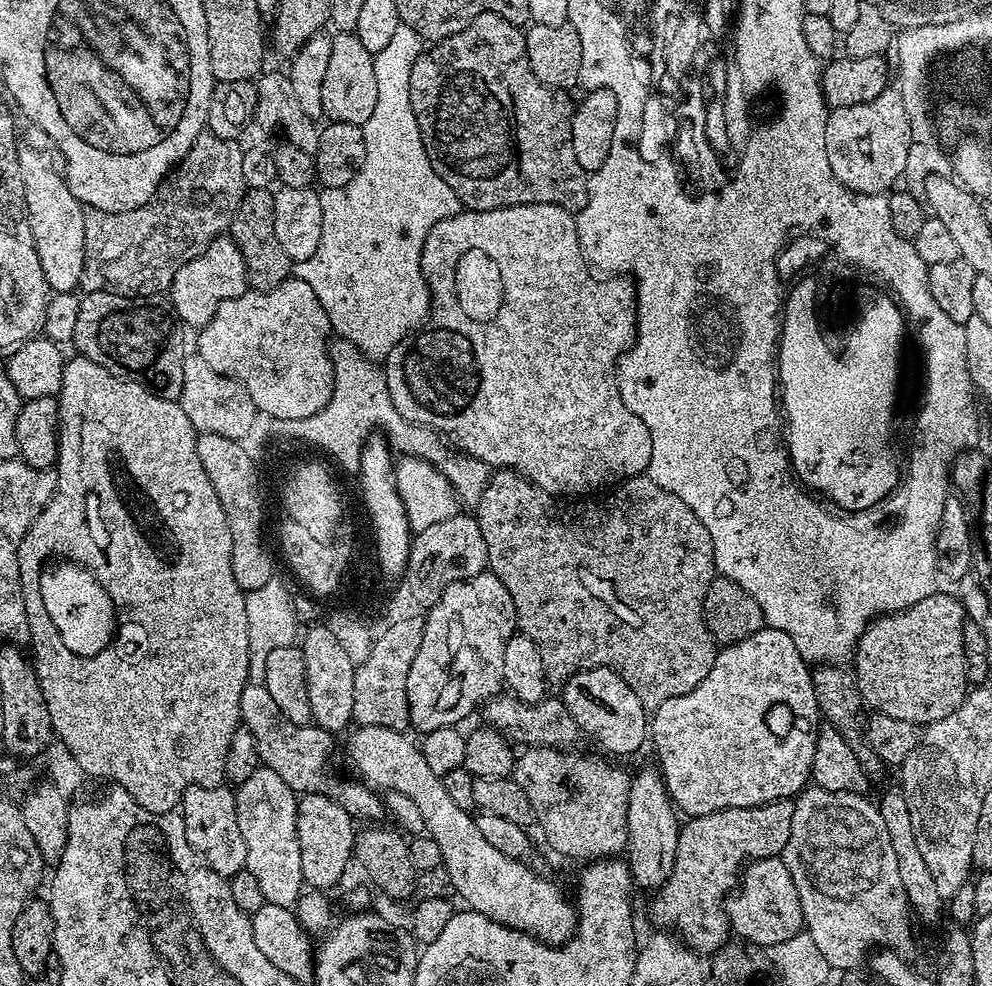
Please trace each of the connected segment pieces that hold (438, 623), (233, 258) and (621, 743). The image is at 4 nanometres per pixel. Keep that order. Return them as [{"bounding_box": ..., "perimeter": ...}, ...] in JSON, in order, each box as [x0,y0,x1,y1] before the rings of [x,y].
[{"bounding_box":[406,570,517,734],"perimeter":[[[491,570],[482,571],[469,580],[454,582],[454,586],[447,588],[446,594],[438,598],[434,607],[427,609],[423,622],[422,646],[406,678],[408,724],[416,727],[420,734],[459,725],[459,720],[466,719],[479,704],[480,707],[487,705],[493,696],[501,695],[505,687],[503,662],[506,644],[517,631],[516,611],[510,590],[502,586]]]},{"bounding_box":[170,234,249,330],"perimeter":[[[225,234],[210,242],[210,246],[198,258],[186,262],[178,274],[174,274],[174,282],[170,289],[173,313],[185,325],[193,324],[196,330],[205,328],[214,318],[218,306],[230,298],[238,298],[243,292],[249,291],[246,262],[242,258],[242,250],[232,241],[231,235]]]},{"bounding_box":[562,668,650,756],"perimeter":[[[583,668],[563,681],[562,699],[570,718],[586,737],[597,740],[605,753],[616,756],[628,756],[639,750],[650,736],[650,716],[638,702],[638,694],[626,686],[626,682],[612,668]]]}]

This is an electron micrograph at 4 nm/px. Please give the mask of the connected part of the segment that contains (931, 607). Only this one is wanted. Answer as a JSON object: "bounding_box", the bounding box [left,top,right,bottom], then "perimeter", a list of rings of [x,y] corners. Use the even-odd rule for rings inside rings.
{"bounding_box":[854,590,970,726],"perimeter":[[[943,590],[932,592],[926,598],[922,598],[922,602],[914,602],[914,606],[903,608],[900,612],[890,612],[886,616],[878,616],[860,635],[860,641],[856,644],[854,653],[854,661],[856,660],[856,668],[854,667],[855,684],[860,692],[863,703],[869,709],[881,712],[882,714],[890,714],[890,718],[902,718],[902,722],[914,722],[921,726],[927,726],[938,722],[938,718],[946,718],[946,714],[954,714],[954,710],[958,710],[958,706],[962,706],[962,702],[968,696],[970,685],[968,683],[968,675],[966,674],[966,654],[962,646],[962,638],[964,637],[964,626],[966,623],[966,613],[964,604],[959,595]]]}

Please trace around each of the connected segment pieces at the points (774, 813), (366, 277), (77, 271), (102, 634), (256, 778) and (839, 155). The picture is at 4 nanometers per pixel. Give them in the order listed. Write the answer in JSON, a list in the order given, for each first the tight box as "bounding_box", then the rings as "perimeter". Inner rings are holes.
[{"bounding_box":[652,799,794,953],"perimeter":[[[787,799],[749,808],[723,808],[705,816],[691,817],[678,834],[678,854],[674,858],[670,878],[666,878],[664,887],[655,893],[656,901],[652,904],[655,927],[660,930],[675,930],[679,939],[693,952],[719,953],[729,943],[727,940],[728,936],[730,937],[726,897],[737,887],[738,877],[749,861],[765,860],[783,853],[786,842],[790,842],[790,822],[793,814],[794,803]]]},{"bounding_box":[295,24,462,362],"perimeter":[[[400,24],[398,30],[394,30],[390,42],[383,50],[378,50],[374,54],[374,78],[378,81],[378,102],[374,105],[374,114],[362,125],[364,137],[366,138],[366,162],[362,162],[362,170],[350,178],[350,182],[344,188],[324,188],[320,192],[322,202],[322,238],[318,238],[318,250],[310,254],[310,258],[295,261],[295,279],[306,282],[310,290],[314,290],[318,302],[322,302],[322,310],[326,310],[328,323],[331,331],[341,336],[344,344],[352,344],[359,352],[363,352],[369,360],[373,362],[383,361],[385,356],[394,350],[403,340],[409,339],[429,319],[430,316],[430,293],[428,283],[424,281],[424,275],[420,269],[420,259],[422,258],[422,246],[426,242],[426,234],[440,220],[445,220],[451,216],[456,216],[462,210],[460,199],[438,178],[434,166],[430,166],[430,158],[426,154],[426,146],[422,146],[422,134],[418,130],[418,122],[414,118],[414,110],[410,106],[410,70],[414,70],[414,62],[418,62],[420,53],[424,51],[426,42],[410,26]]]},{"bounding_box":[18,147,84,293],"perimeter":[[[21,147],[18,166],[22,170],[28,225],[38,250],[38,262],[42,262],[42,274],[53,293],[76,292],[84,265],[84,208],[68,188],[67,179],[59,171],[56,173],[54,165],[36,150]]]},{"bounding_box":[40,562,118,657],"perimeter":[[[71,562],[51,565],[40,573],[40,597],[45,617],[49,617],[57,639],[71,653],[80,657],[96,656],[111,644],[115,637],[118,618],[112,597],[88,569]],[[54,566],[54,567],[53,567]]]},{"bounding_box":[235,766,306,909],"perimeter":[[[262,766],[247,782],[239,784],[235,794],[238,830],[242,830],[248,851],[246,871],[254,874],[266,904],[295,909],[306,888],[296,825],[297,793],[274,770]]]},{"bounding_box":[826,90,912,196],"perimeter":[[[885,90],[870,102],[858,102],[858,106],[842,106],[831,109],[826,122],[826,158],[830,158],[830,170],[843,188],[851,192],[864,192],[869,196],[875,192],[884,194],[892,183],[903,177],[906,170],[906,154],[910,154],[912,131],[906,118],[906,106],[902,106],[899,91]]]}]

